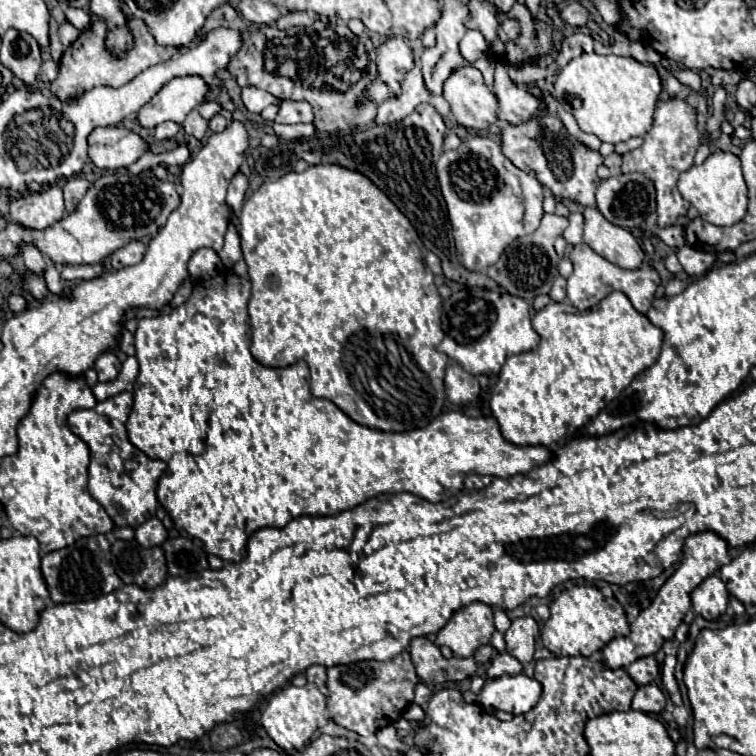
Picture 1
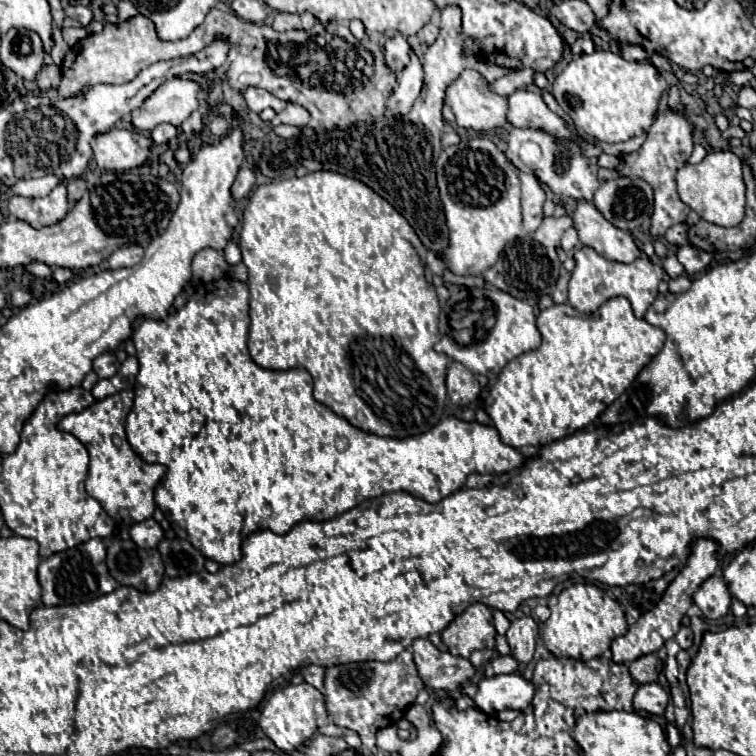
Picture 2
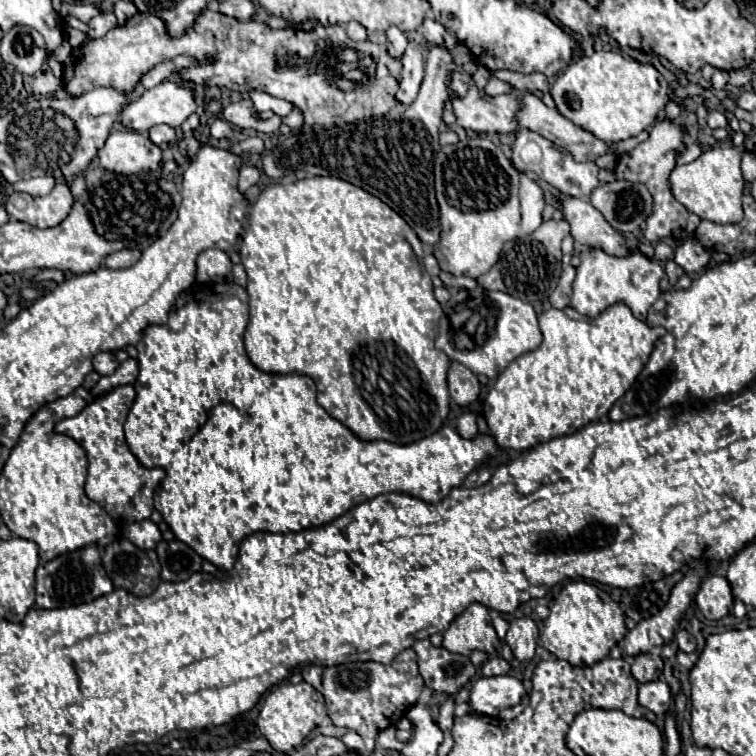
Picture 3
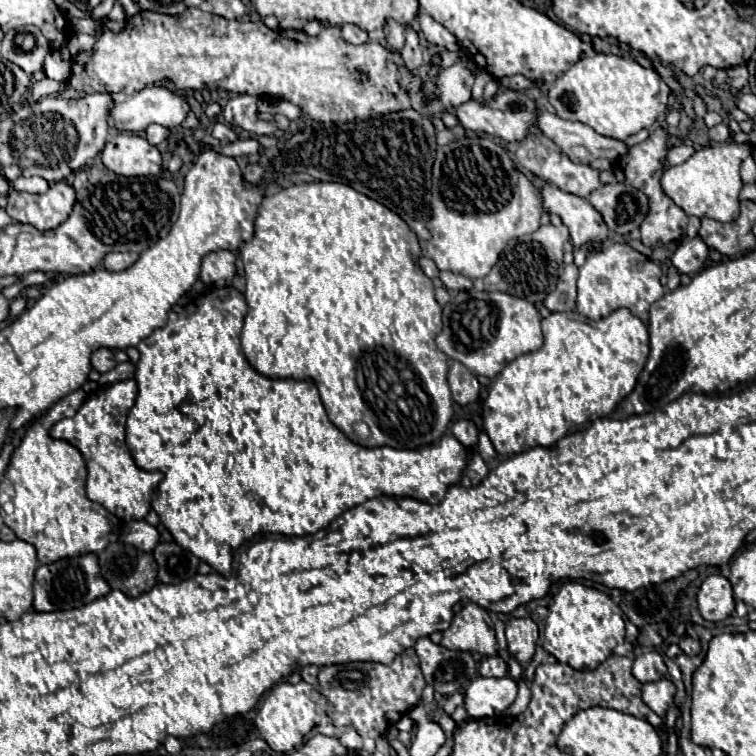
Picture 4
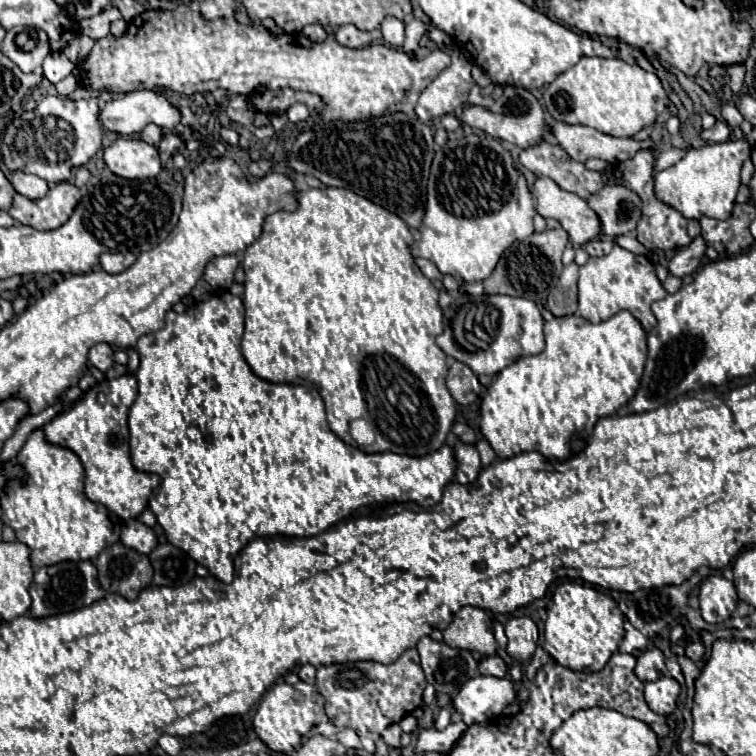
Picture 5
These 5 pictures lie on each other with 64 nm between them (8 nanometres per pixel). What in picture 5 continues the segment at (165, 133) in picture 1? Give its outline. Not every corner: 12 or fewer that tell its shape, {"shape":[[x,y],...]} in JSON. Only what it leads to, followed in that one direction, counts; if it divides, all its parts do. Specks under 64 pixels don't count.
{"shape":[[148,124],[140,138],[148,144],[162,140],[162,128]]}

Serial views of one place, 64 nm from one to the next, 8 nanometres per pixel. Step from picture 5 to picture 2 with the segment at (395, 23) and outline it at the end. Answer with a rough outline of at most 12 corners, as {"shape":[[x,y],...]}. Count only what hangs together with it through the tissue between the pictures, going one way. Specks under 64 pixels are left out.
{"shape":[[402,34],[384,44],[384,62],[392,72],[410,62],[410,44]]}

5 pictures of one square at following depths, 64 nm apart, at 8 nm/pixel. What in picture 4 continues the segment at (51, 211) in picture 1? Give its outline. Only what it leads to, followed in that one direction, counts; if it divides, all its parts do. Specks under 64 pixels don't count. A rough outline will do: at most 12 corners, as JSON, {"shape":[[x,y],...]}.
{"shape":[[58,182],[42,196],[10,192],[6,212],[52,230],[68,218],[74,188]]}

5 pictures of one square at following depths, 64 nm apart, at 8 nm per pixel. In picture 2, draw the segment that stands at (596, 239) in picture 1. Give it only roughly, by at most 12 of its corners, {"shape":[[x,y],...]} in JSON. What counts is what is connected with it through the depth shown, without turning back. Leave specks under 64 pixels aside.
{"shape":[[592,202],[572,214],[580,242],[606,260],[630,264],[640,250]]}

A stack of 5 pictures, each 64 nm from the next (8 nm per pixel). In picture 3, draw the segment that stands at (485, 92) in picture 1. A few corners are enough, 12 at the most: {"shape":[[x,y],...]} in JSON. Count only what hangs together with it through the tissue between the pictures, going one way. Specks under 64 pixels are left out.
{"shape":[[472,84],[452,96],[458,126],[510,134],[518,104]]}

